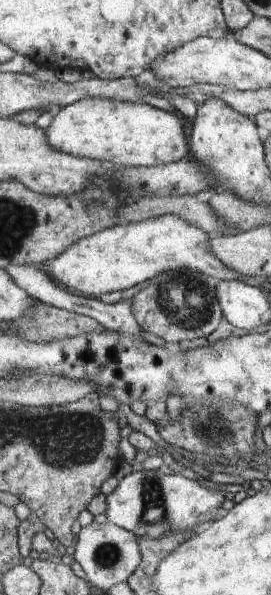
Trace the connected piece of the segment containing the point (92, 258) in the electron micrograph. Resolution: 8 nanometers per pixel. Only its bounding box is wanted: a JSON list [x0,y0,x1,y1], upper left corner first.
[45,216,243,297]

